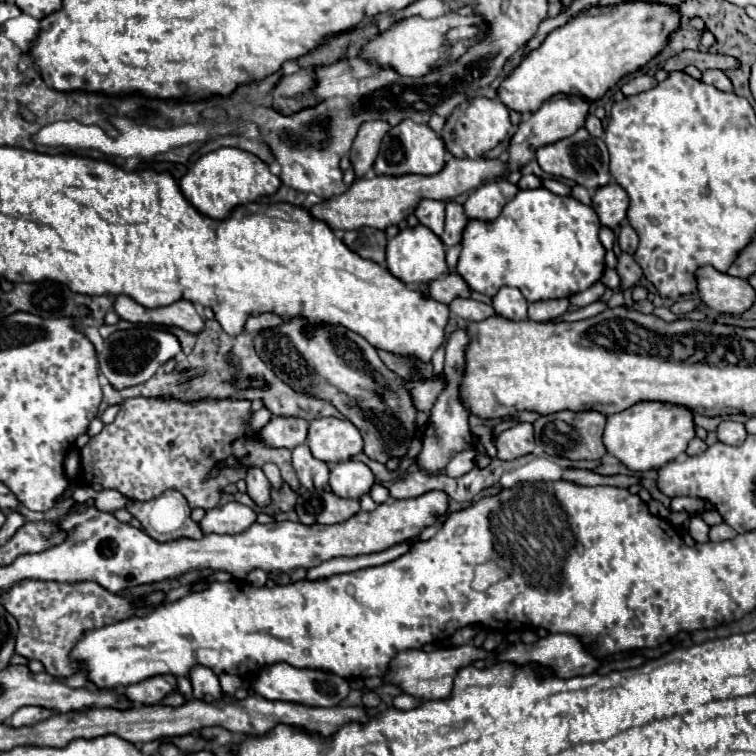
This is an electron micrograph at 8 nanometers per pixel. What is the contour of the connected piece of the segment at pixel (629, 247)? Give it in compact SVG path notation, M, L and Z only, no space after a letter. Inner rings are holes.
M624 223L622 227L620 227L620 235L618 235L618 243L620 243L620 249L624 251L624 253L634 253L636 251L636 247L638 247L638 235L636 235L636 231L628 225L628 223Z

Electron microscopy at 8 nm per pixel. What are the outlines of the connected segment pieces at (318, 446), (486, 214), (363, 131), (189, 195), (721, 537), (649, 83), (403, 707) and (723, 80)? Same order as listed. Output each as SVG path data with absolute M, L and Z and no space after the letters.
M322 417L310 423L308 447L316 459L324 463L340 463L362 453L362 437L350 421Z
M506 179L490 181L470 193L464 203L464 213L468 219L494 221L502 207L518 193L518 187Z
M366 121L358 129L358 135L350 151L350 161L356 171L356 177L362 177L366 171L372 169L380 143L388 131L390 131L390 125L386 121Z
M222 147L222 149L216 149L208 155L200 157L194 163L194 167L180 181L180 189L182 189L184 197L200 213L204 213L212 219L226 219L232 213L232 209L254 203L264 195L272 195L272 193L276 193L278 187L280 187L280 179L268 171L266 163L262 163L252 153L246 153L240 149L230 149L230 147Z
M726 523L714 525L710 529L710 539L712 541L728 541L728 539L734 539L734 537L736 537L736 531L730 529L730 525L726 525Z
M640 75L640 77L632 79L630 83L622 85L622 93L624 93L626 97L630 97L630 95L638 95L638 93L650 91L650 89L654 89L656 85L658 85L658 81L656 81L654 77L650 77L650 75Z
M400 695L394 699L394 707L398 707L400 711L410 711L410 709L416 709L418 705L420 705L420 701L410 695Z
M706 71L702 75L702 81L706 85L714 85L720 91L732 91L732 83L730 83L730 79L722 71Z

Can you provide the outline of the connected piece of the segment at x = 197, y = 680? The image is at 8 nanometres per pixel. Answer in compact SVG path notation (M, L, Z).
M196 665L192 669L190 681L192 681L192 689L194 689L194 699L198 699L198 701L214 703L214 701L222 699L222 695L224 695L222 689L220 689L218 677L202 665Z

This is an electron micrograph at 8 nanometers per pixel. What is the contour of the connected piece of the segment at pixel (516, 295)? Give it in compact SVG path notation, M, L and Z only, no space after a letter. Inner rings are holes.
M502 287L494 299L492 299L492 307L498 315L512 319L512 321L526 321L526 309L528 309L528 301L522 297L522 293L516 287Z

